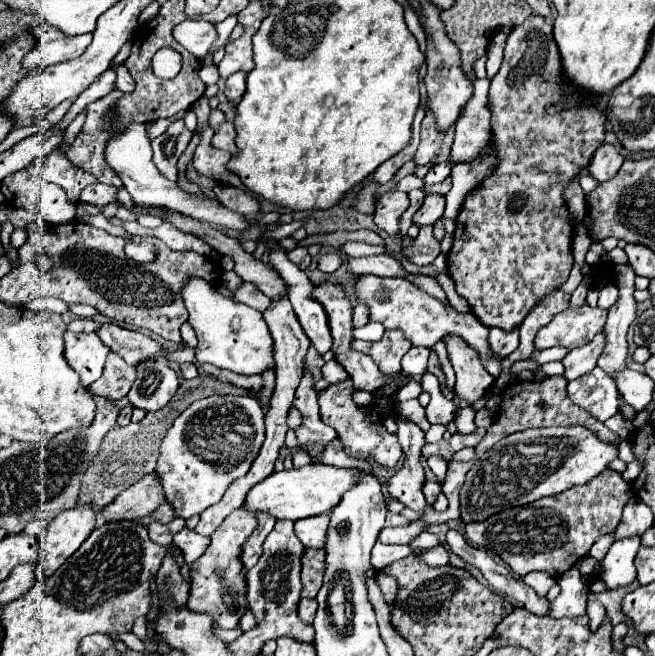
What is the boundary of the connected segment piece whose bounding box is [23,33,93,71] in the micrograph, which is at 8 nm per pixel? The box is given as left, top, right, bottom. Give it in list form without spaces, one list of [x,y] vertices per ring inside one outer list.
[[[79,35],[79,37],[69,37],[69,39],[57,39],[51,43],[41,43],[37,45],[27,57],[23,57],[23,67],[29,71],[41,69],[47,65],[55,65],[59,61],[69,61],[85,53],[85,47],[91,43],[93,35]]]

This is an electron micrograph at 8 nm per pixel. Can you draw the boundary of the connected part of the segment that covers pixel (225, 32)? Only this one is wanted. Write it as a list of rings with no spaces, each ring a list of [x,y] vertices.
[[[229,17],[227,21],[221,21],[221,23],[215,25],[215,29],[217,29],[217,41],[211,45],[209,53],[217,51],[217,49],[225,47],[225,43],[229,43],[229,35],[235,29],[235,25],[237,25],[237,17]]]

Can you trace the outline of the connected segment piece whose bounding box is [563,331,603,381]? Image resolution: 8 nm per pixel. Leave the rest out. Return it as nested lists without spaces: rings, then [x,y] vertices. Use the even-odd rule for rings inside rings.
[[[603,331],[591,341],[587,343],[587,347],[579,347],[579,349],[571,349],[567,353],[567,357],[563,359],[563,377],[567,381],[573,381],[577,377],[581,377],[583,373],[591,371],[597,365],[597,357],[599,351],[603,349]]]

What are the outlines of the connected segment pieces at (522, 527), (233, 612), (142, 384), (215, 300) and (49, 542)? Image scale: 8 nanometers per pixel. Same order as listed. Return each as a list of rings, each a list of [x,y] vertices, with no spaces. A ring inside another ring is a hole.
[[[605,469],[583,487],[571,487],[571,491],[553,499],[539,499],[527,507],[505,509],[483,523],[469,523],[465,535],[473,545],[495,551],[519,577],[531,571],[545,571],[557,579],[585,557],[601,535],[615,531],[629,497],[629,483],[617,471]]]
[[[235,509],[211,535],[211,543],[207,551],[193,563],[191,567],[191,589],[187,605],[193,611],[207,613],[215,619],[215,627],[219,629],[235,629],[239,619],[249,609],[247,605],[247,581],[245,581],[245,567],[241,563],[241,549],[249,535],[257,527],[257,517],[247,515],[241,509]]]
[[[149,359],[137,365],[137,379],[129,391],[133,407],[155,413],[167,407],[179,387],[179,375],[165,359]]]
[[[203,279],[187,281],[187,287],[183,287],[183,301],[189,311],[189,323],[199,339],[195,349],[199,363],[211,363],[237,375],[263,375],[267,369],[275,369],[273,337],[259,311],[235,303],[231,297],[223,297],[219,287],[211,287]]]
[[[87,505],[59,513],[45,529],[45,535],[39,537],[41,559],[35,571],[37,581],[51,577],[65,563],[65,559],[71,557],[73,551],[89,537],[93,529],[95,511]]]

